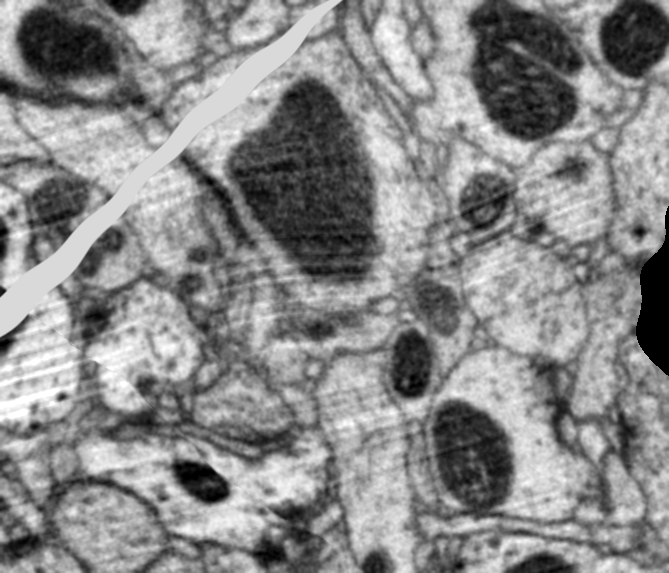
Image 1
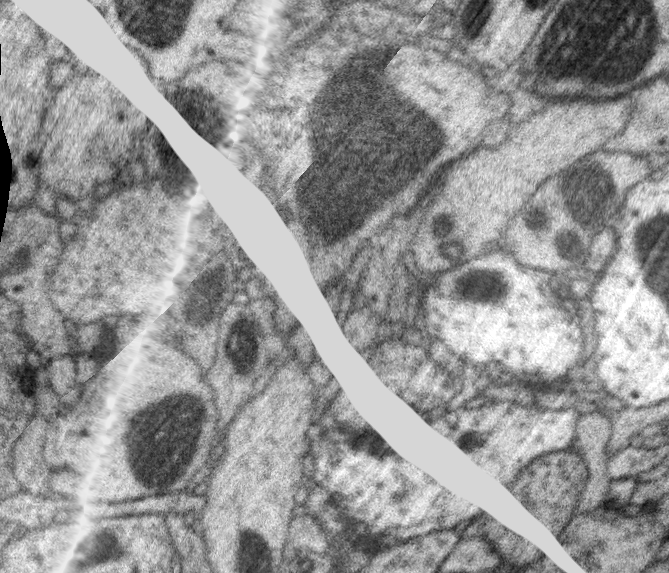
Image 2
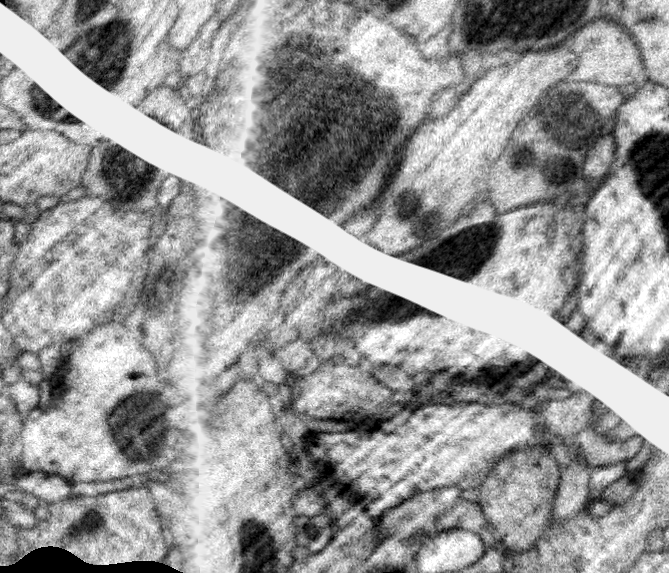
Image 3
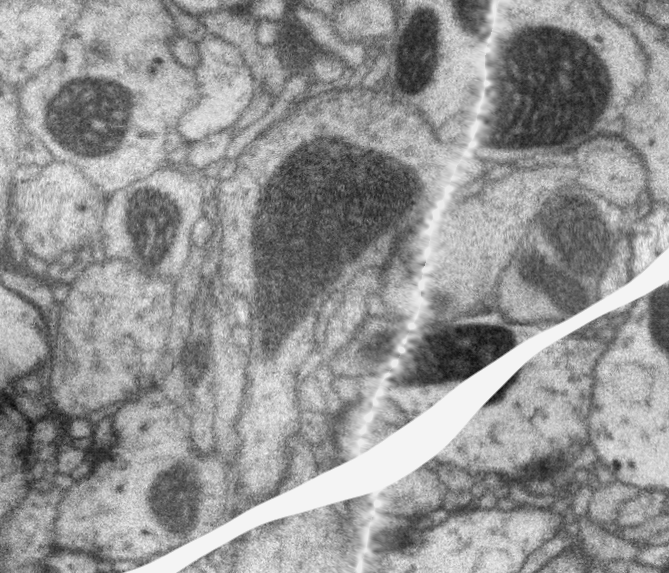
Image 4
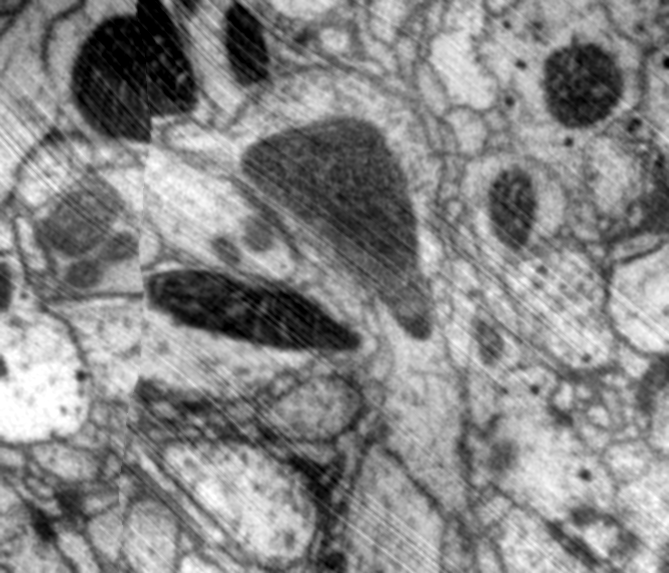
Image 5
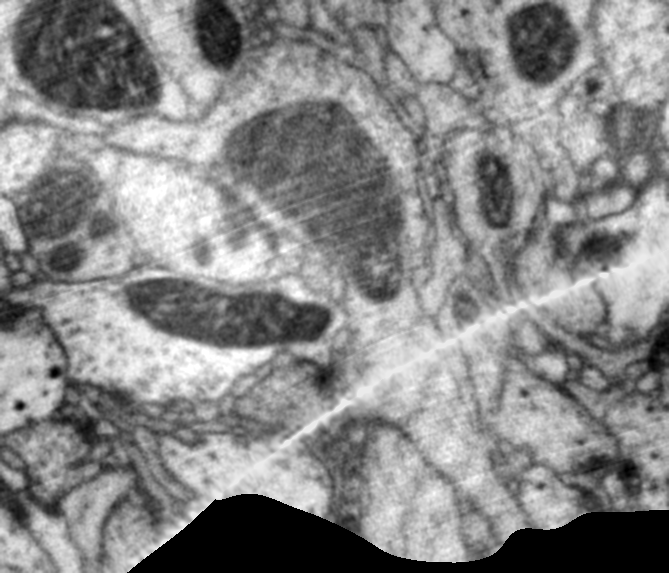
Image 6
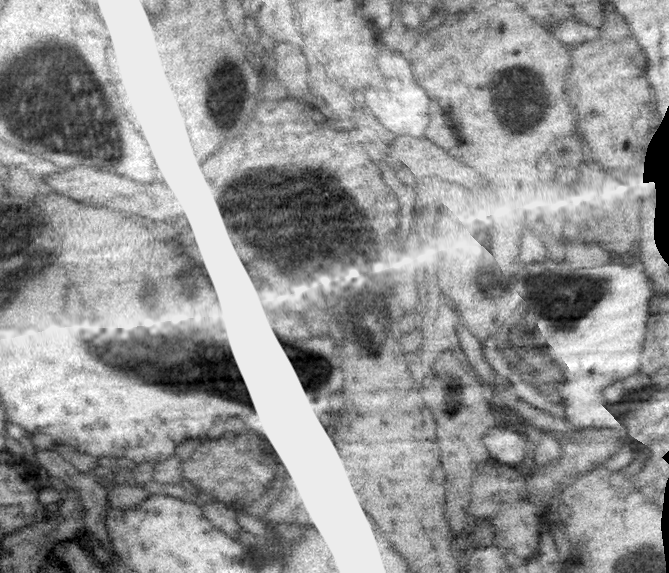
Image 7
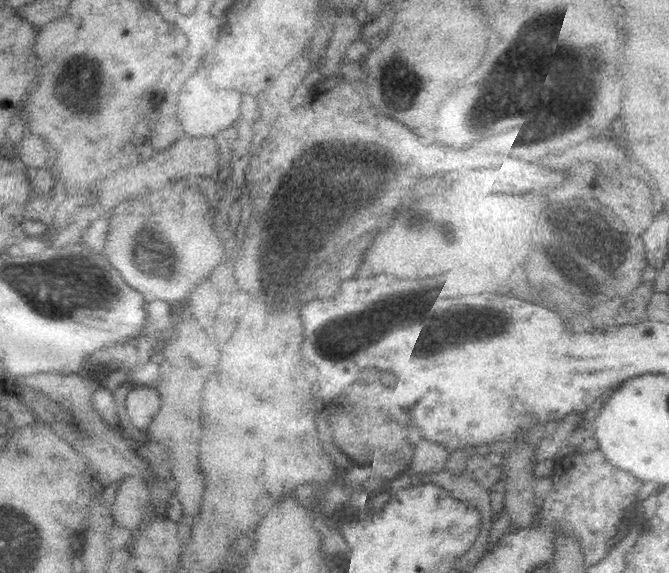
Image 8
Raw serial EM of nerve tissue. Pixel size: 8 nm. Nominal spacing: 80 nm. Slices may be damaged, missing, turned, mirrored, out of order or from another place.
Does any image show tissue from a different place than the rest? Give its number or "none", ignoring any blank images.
none

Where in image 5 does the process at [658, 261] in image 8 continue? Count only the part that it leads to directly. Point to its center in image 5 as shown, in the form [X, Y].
[37, 263]

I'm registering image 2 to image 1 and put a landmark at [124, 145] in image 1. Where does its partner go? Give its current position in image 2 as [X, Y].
[530, 135]

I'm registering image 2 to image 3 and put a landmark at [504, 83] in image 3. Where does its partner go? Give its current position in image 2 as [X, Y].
[547, 136]

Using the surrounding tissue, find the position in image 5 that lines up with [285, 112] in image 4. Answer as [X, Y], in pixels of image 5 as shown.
[389, 74]

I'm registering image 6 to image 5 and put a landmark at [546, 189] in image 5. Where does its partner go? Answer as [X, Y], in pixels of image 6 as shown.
[520, 154]

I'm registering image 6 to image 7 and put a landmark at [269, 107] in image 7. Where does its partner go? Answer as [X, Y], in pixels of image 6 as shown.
[271, 54]

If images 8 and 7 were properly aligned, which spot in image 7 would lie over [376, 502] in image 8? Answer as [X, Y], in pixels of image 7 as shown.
[219, 520]

